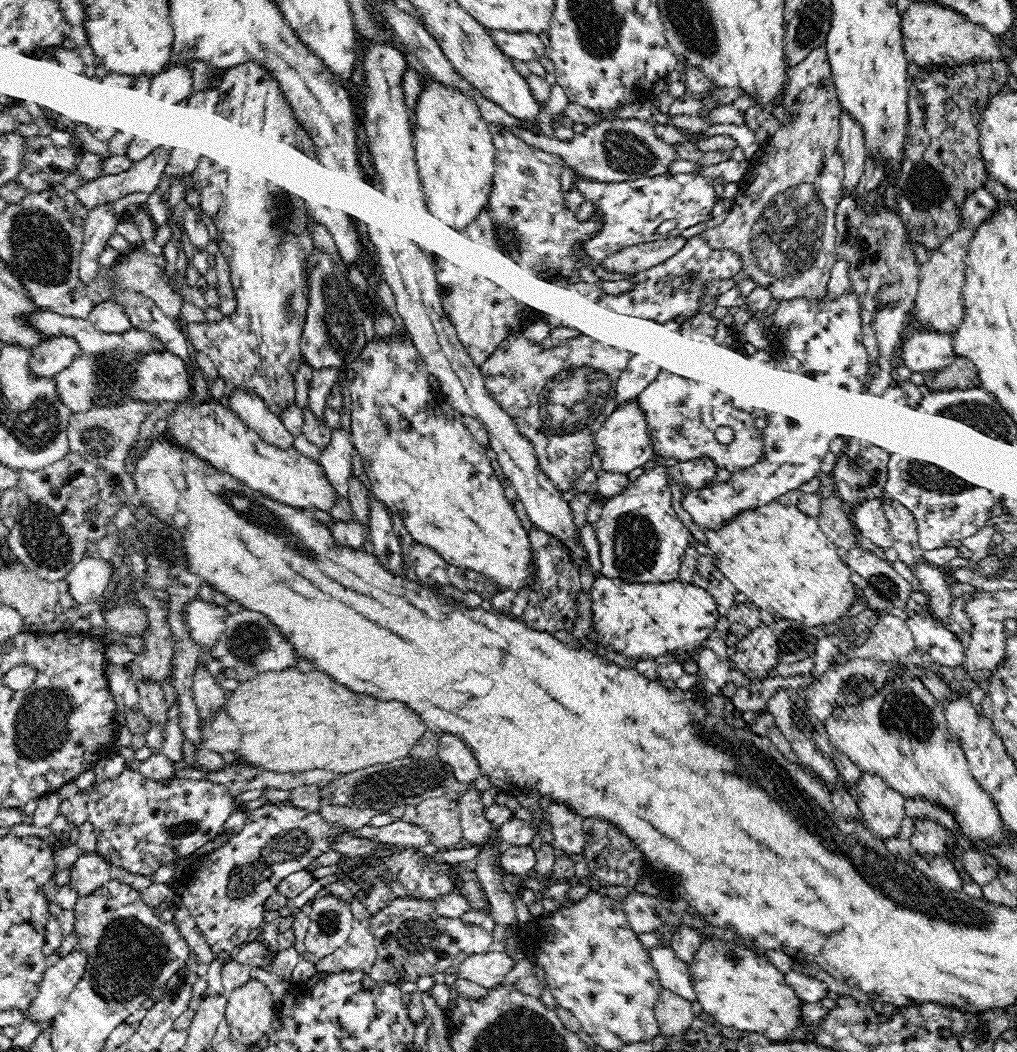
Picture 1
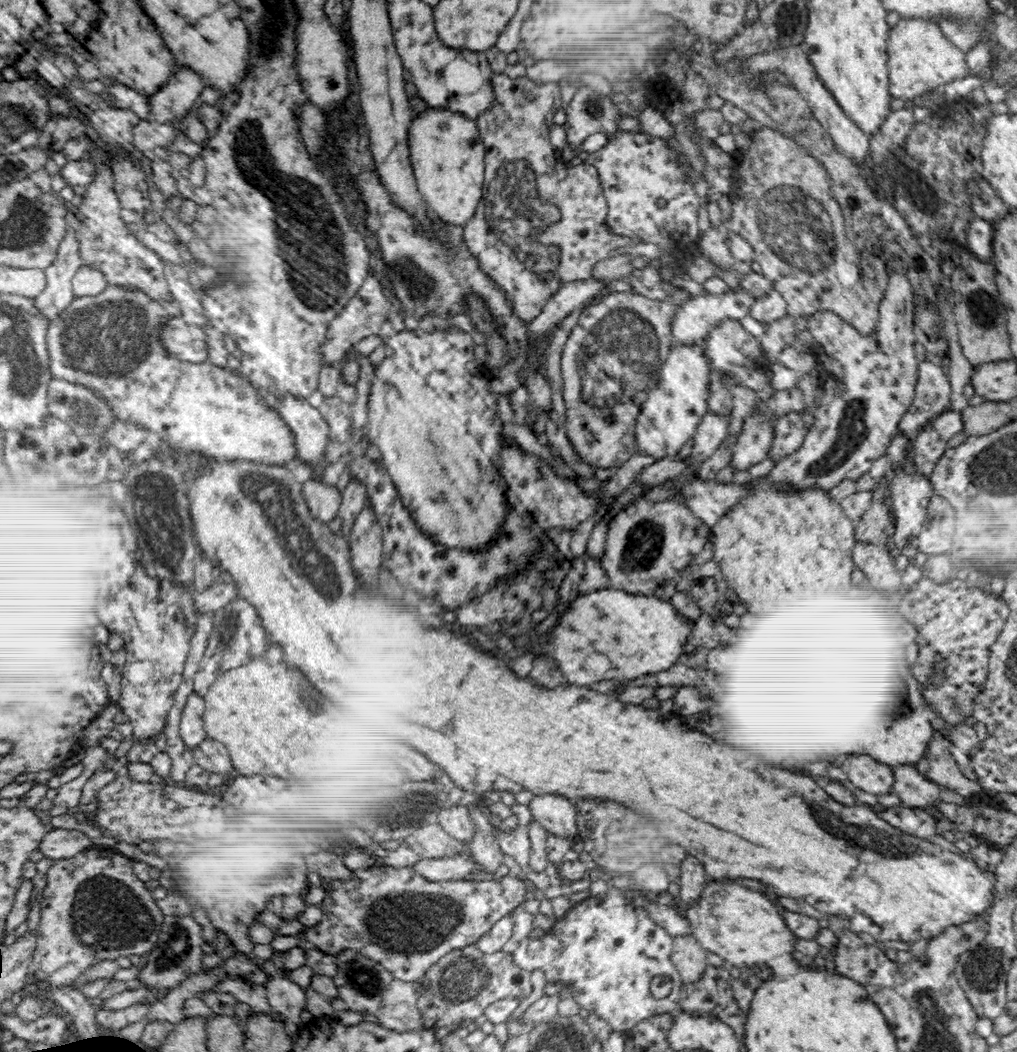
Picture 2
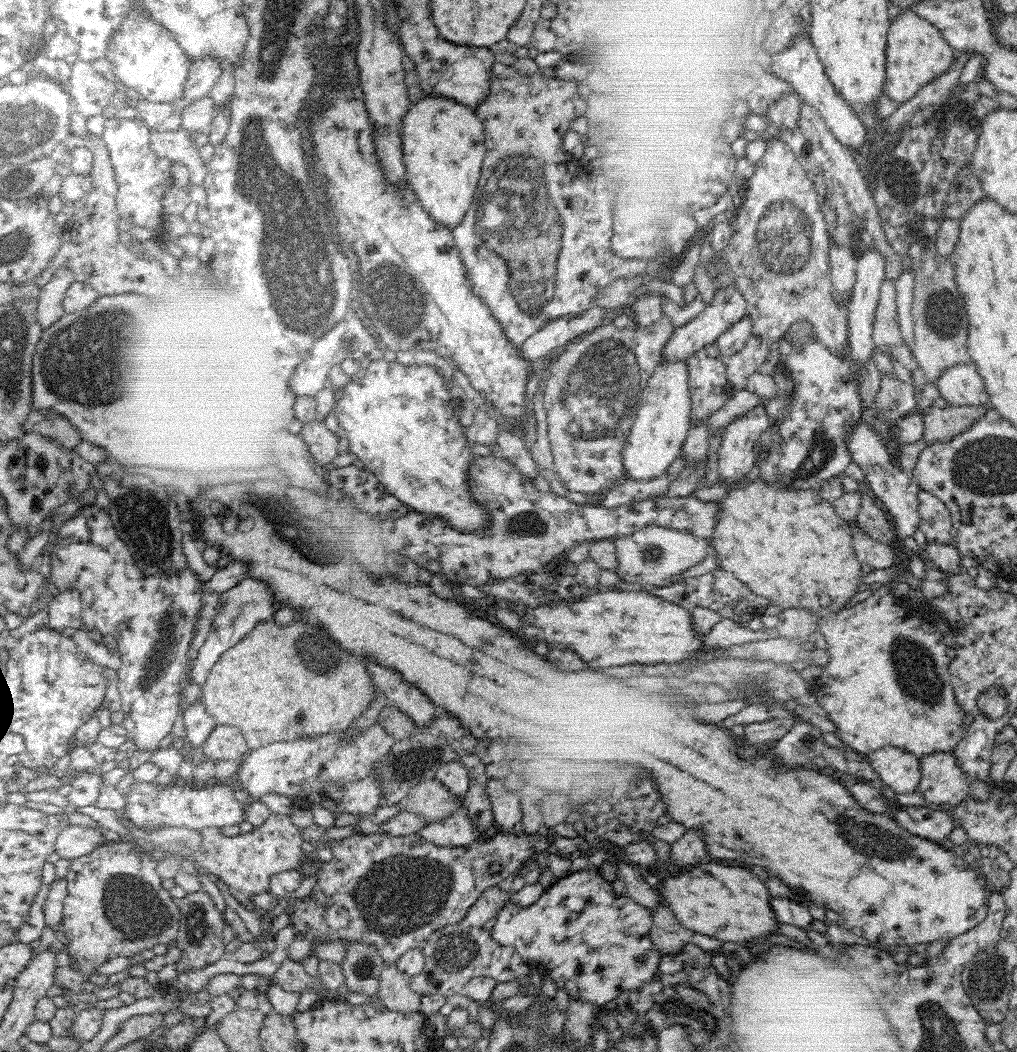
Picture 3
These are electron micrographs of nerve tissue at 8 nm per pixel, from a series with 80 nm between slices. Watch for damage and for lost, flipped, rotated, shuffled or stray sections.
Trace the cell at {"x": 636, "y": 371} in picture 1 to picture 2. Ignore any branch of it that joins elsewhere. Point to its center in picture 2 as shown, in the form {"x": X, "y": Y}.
{"x": 701, "y": 315}

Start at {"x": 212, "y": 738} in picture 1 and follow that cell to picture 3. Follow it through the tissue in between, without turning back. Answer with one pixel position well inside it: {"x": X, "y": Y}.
{"x": 225, "y": 744}

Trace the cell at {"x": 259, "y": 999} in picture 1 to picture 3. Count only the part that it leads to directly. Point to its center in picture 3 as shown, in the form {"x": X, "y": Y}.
{"x": 280, "y": 1045}

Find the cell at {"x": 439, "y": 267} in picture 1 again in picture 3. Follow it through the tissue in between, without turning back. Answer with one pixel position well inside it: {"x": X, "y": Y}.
{"x": 538, "y": 237}

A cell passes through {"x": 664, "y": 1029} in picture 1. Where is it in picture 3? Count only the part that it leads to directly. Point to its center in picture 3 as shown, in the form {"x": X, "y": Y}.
{"x": 668, "y": 935}

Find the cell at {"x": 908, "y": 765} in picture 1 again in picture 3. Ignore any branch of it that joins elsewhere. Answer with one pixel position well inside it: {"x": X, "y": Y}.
{"x": 889, "y": 684}

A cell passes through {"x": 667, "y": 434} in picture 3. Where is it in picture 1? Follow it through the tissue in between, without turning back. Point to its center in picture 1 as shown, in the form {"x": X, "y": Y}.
{"x": 624, "y": 443}

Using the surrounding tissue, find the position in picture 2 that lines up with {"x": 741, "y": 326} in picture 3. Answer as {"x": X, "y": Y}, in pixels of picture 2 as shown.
{"x": 767, "y": 304}

